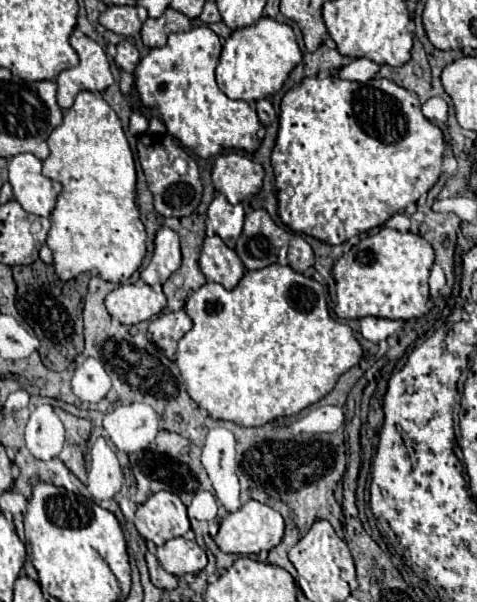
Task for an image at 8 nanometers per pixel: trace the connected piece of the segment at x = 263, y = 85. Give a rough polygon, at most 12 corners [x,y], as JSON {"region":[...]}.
{"region":[[261,16],[223,44],[217,84],[233,100],[281,90],[301,62],[289,24]]}

